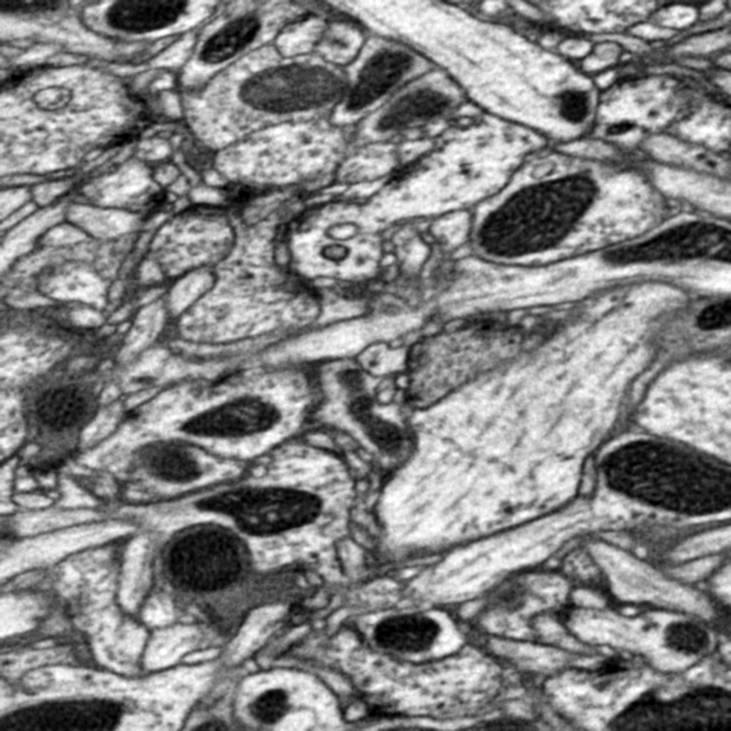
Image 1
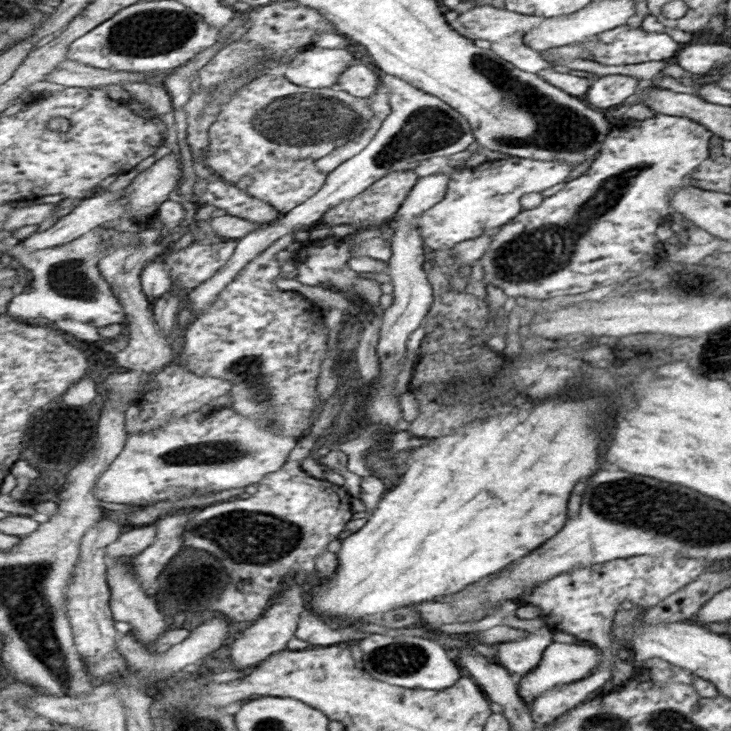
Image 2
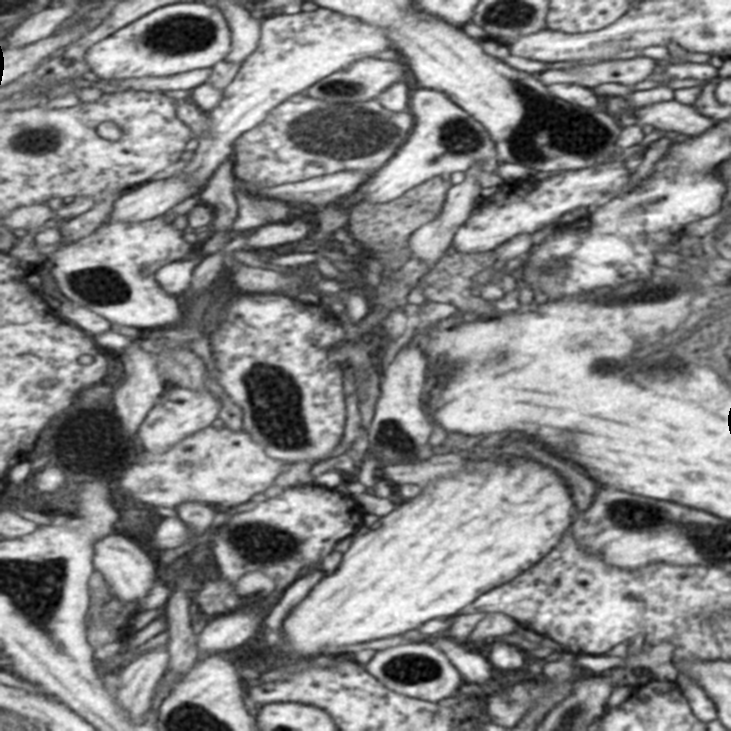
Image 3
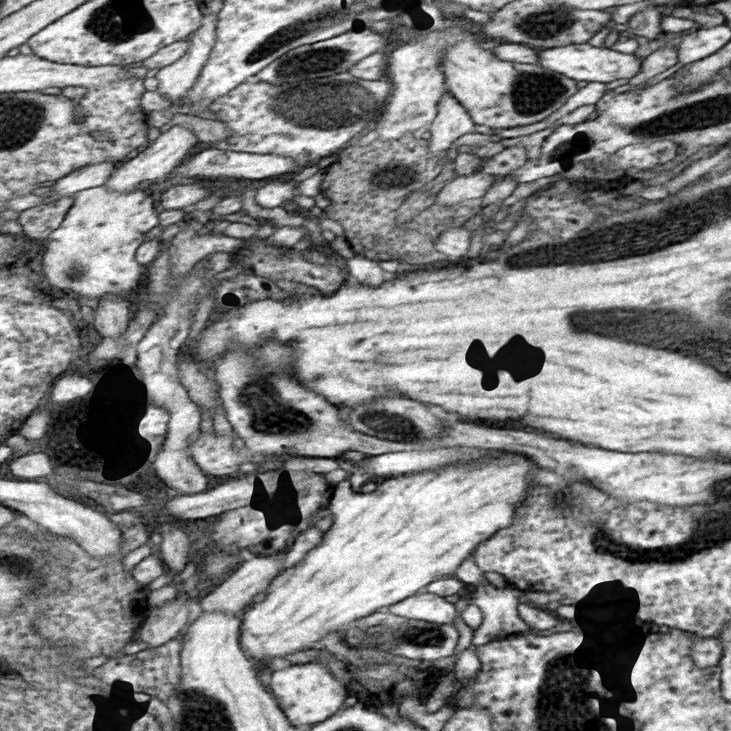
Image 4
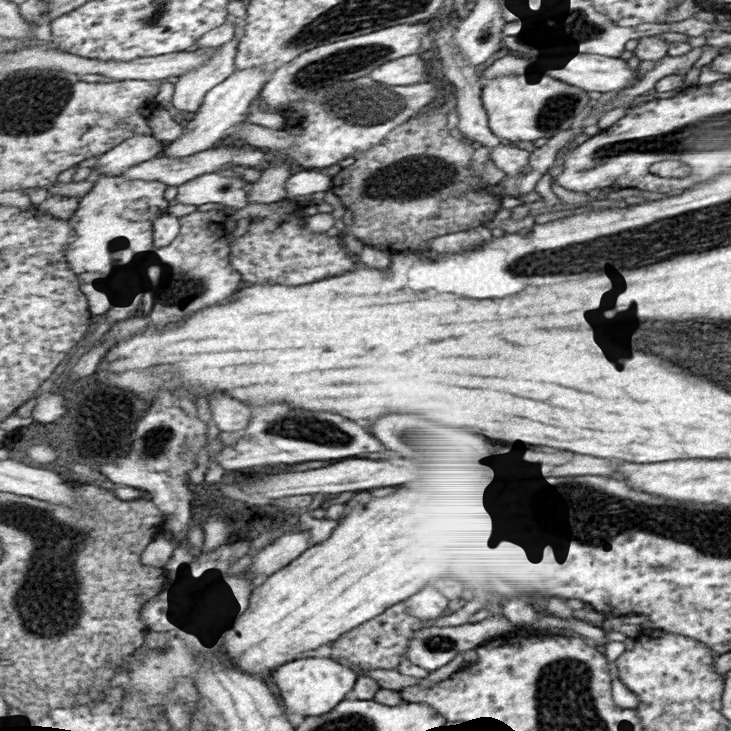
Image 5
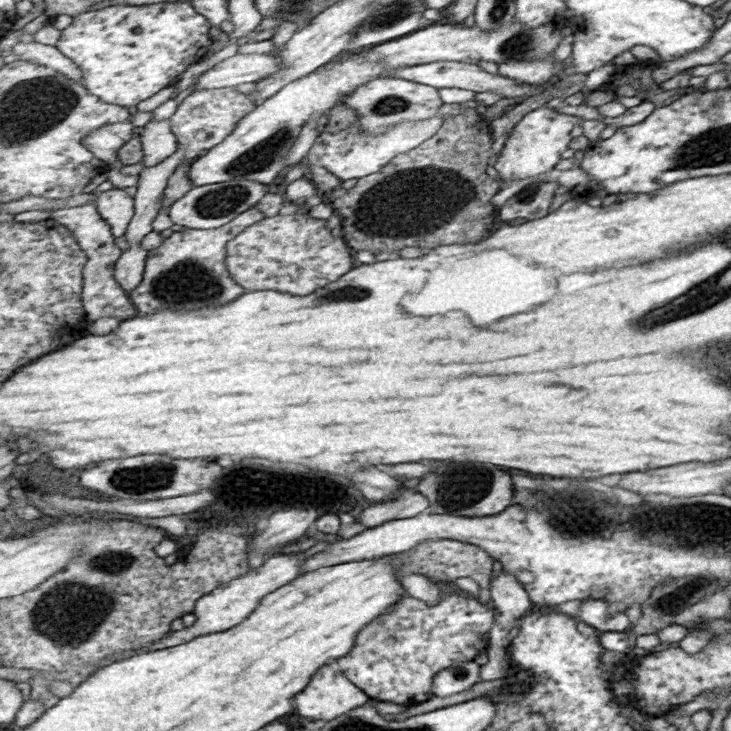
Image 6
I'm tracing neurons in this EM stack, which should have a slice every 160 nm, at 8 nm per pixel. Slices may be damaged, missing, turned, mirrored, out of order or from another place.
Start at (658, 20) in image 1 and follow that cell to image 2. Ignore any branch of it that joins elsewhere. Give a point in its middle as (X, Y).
(698, 58)

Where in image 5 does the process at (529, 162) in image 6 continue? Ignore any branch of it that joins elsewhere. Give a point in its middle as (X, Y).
(524, 107)

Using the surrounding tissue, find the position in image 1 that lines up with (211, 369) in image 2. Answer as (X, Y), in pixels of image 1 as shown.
(216, 342)

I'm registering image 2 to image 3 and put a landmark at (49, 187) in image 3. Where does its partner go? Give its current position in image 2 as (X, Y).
(28, 187)

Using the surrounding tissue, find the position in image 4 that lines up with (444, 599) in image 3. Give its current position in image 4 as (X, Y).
(434, 564)

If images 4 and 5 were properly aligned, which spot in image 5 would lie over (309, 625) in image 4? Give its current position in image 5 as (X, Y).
(307, 623)

